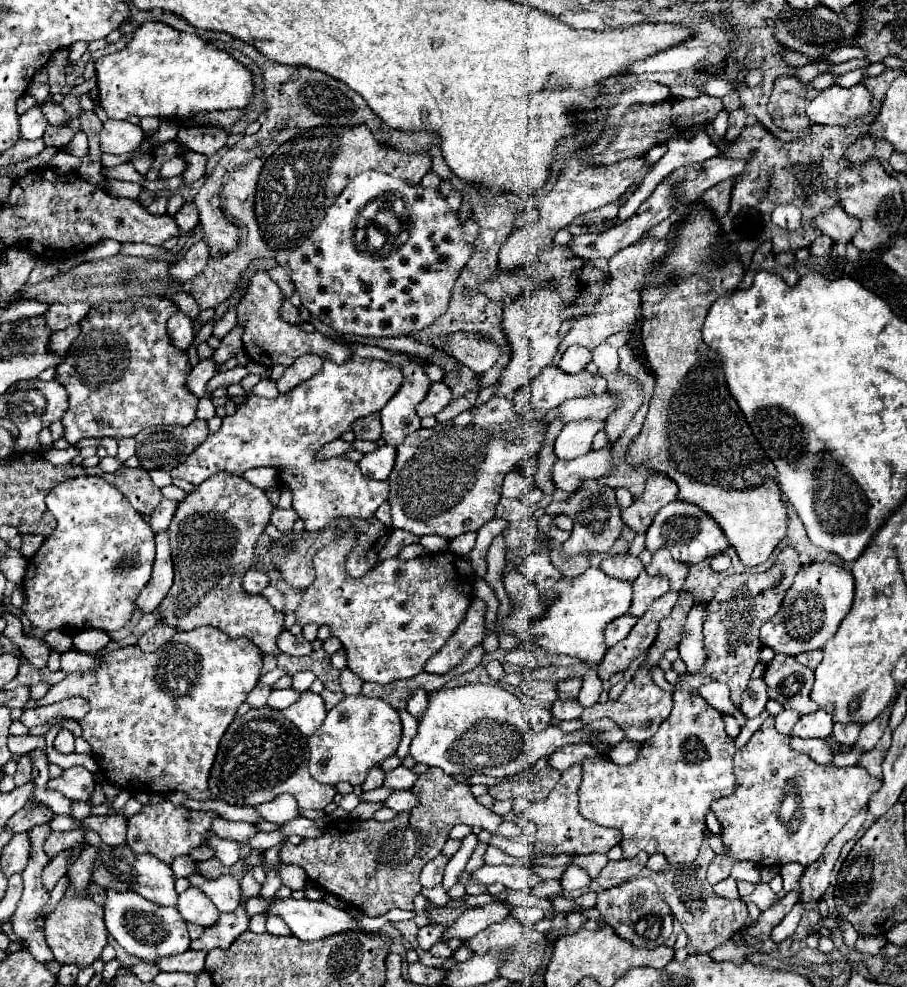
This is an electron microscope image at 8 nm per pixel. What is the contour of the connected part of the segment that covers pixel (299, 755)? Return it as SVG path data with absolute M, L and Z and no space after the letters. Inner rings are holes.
M250 709L244 717L234 719L232 725L226 729L218 755L214 761L214 769L210 771L210 791L220 797L222 801L230 805L256 805L272 801L274 797L282 793L292 793L300 805L300 809L324 809L328 803L332 803L336 795L334 785L322 785L314 781L308 773L308 739L298 733L298 729L280 713L274 709Z

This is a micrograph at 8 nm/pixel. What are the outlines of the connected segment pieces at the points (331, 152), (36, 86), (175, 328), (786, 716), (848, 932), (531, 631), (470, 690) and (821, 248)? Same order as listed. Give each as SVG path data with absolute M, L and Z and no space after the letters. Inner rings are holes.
M362 123L356 127L312 127L302 131L300 135L292 137L284 145L278 147L274 155L266 159L266 165L262 167L260 179L258 179L258 193L256 193L256 215L260 221L262 235L266 237L268 245L272 249L296 249L302 245L302 241L316 229L316 225L322 221L326 209L334 205L336 197L342 193L342 189L348 185L350 179L354 179L362 169L382 169L394 177L402 177L410 183L420 183L420 179L430 171L432 157L426 149L418 153L404 153L390 145L382 145L374 139L370 129Z
M32 83L26 93L32 95L32 97L36 97L36 101L40 103L40 101L46 101L46 99L48 99L50 87L48 87L48 83Z
M178 311L176 315L172 315L168 319L168 335L172 337L172 341L174 341L176 347L186 349L194 341L190 317L186 313L182 313L182 311Z
M784 709L780 715L776 715L776 729L784 735L790 735L792 733L792 727L794 723L800 719L800 713L794 711L794 709Z
M838 921L838 927L840 927L842 935L844 935L844 943L846 943L850 949L854 949L854 941L858 939L858 933L854 931L854 927L850 927L850 923L842 923L842 921Z
M542 541L540 553L534 553L534 555L524 553L520 573L528 579L530 571L532 573L540 571L540 575L548 575L548 581L536 585L540 595L554 589L554 591L558 591L560 599L546 609L546 615L540 621L532 621L532 623L530 623L530 615L512 609L510 617L506 617L502 621L502 627L510 633L516 633L522 641L526 641L526 643L532 641L550 653L578 657L578 659L588 661L588 663L600 663L604 653L606 653L604 629L610 621L628 613L628 609L632 605L632 583L608 577L606 573L602 573L600 569L594 569L594 567L586 569L586 573L582 577L576 577L572 583L558 581L558 571L550 563L546 541ZM524 569L526 569L526 575L524 575Z
M476 683L456 689L438 689L428 695L428 711L418 723L418 733L410 745L410 755L416 763L440 767L448 775L484 773L490 777L510 777L536 763L538 759L548 757L554 753L554 749L566 743L586 741L608 753L610 747L592 743L588 733L590 731L562 733L554 725L536 733L522 717L520 701L508 689Z
M820 235L812 245L810 245L810 255L814 257L826 257L832 251L832 241L826 235Z

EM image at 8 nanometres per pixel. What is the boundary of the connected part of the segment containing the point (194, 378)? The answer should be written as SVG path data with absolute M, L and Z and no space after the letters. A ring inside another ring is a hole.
M212 357L200 359L198 365L192 367L192 371L190 371L188 381L186 381L186 387L188 387L196 397L204 397L204 395L206 395L206 391L204 391L206 381L208 381L210 377L214 377L214 373L216 373L216 361L214 361Z

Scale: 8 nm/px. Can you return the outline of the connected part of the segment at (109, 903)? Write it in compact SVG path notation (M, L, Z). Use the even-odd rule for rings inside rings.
M108 889L106 905L104 905L104 921L108 933L116 939L120 947L124 947L130 955L136 955L144 961L156 961L162 957L174 957L190 949L190 937L186 929L186 921L174 907L160 907L136 893L118 893Z

